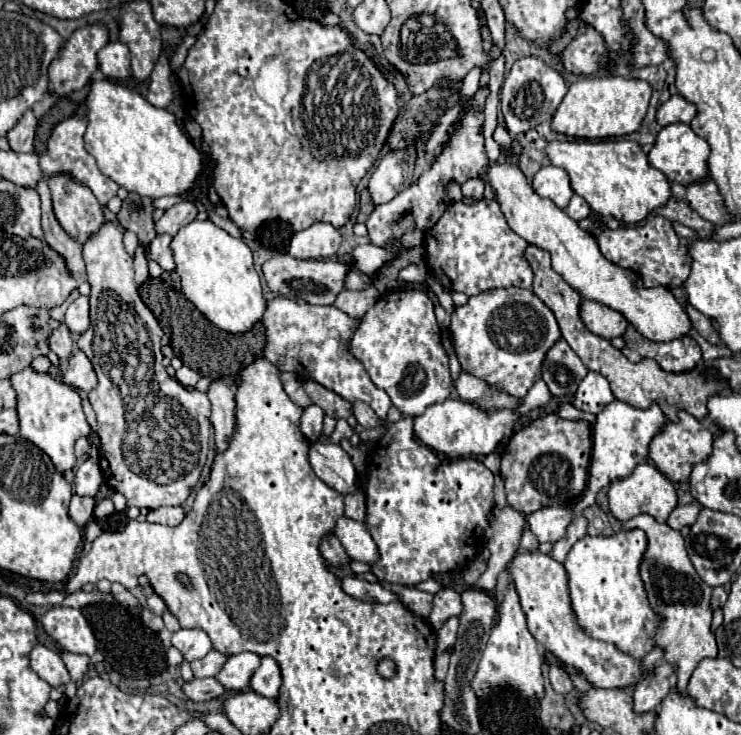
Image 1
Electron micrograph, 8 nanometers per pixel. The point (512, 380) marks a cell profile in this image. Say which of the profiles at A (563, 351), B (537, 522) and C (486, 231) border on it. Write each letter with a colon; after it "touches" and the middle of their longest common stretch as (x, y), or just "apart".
A: touches (545, 357)
B: apart
C: touches (500, 287)

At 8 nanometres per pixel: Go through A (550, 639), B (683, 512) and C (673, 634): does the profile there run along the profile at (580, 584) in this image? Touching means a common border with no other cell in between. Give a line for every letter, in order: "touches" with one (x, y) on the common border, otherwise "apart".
A: touches (584, 630)
B: apart
C: touches (643, 581)

